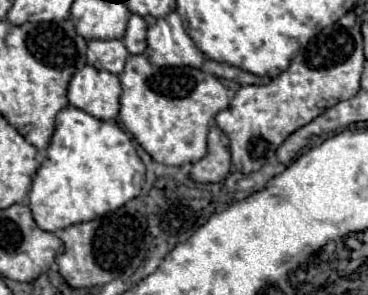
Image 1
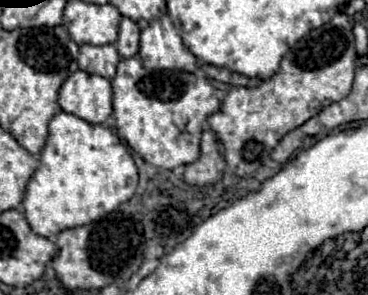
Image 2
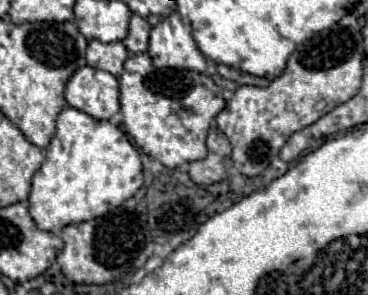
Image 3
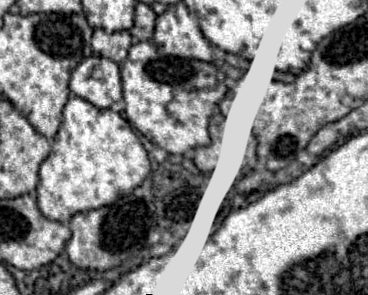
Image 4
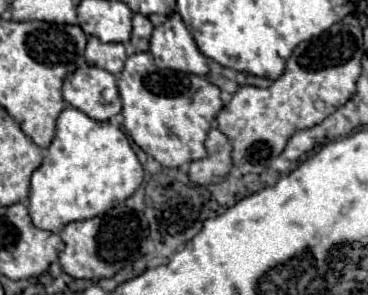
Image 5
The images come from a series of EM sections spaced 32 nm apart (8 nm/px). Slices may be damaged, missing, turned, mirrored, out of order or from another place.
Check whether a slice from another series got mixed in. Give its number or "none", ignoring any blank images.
none

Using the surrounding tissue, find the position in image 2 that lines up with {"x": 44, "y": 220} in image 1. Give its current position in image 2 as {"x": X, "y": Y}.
{"x": 39, "y": 225}

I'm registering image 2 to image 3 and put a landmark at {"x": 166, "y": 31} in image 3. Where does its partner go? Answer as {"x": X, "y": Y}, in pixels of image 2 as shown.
{"x": 157, "y": 34}

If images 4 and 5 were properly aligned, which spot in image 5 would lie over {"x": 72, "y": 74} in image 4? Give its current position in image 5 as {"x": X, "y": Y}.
{"x": 66, "y": 84}

